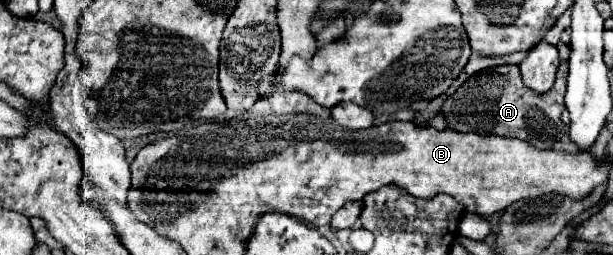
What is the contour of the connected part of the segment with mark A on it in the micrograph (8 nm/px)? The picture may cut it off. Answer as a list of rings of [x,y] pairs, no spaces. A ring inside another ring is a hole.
[[[562,61],[558,67],[558,79],[554,87],[540,95],[534,93],[532,89],[526,89],[526,85],[520,79],[520,69],[518,65],[500,65],[500,67],[490,67],[484,71],[474,73],[464,85],[456,89],[456,93],[446,99],[440,115],[446,117],[450,129],[462,131],[462,133],[478,133],[478,135],[498,135],[498,137],[512,137],[512,139],[522,139],[528,141],[536,149],[554,149],[556,143],[564,135],[564,123],[560,121],[564,107],[564,91],[566,91],[566,73],[568,73],[568,61]]]

